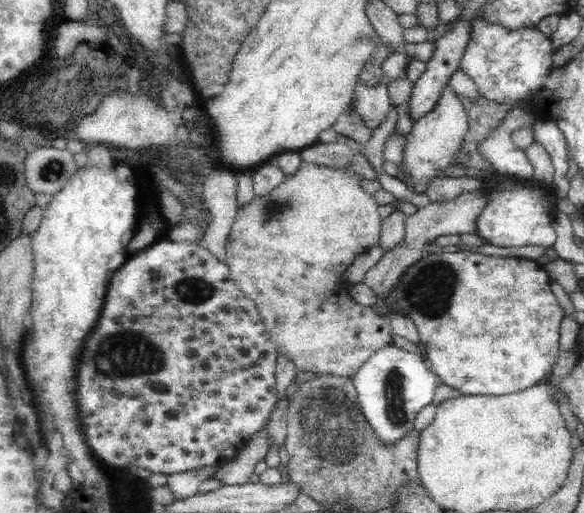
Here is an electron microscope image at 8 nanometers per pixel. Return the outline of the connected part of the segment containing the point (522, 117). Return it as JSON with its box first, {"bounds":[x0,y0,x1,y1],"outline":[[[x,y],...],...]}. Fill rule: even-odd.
{"bounds":[481,110,535,182],"outline":[[[510,110],[501,125],[483,139],[481,155],[493,164],[495,172],[518,182],[534,178],[533,166],[529,164],[525,152],[513,144],[511,134],[518,129],[531,127],[535,120],[534,115],[524,110]]]}

